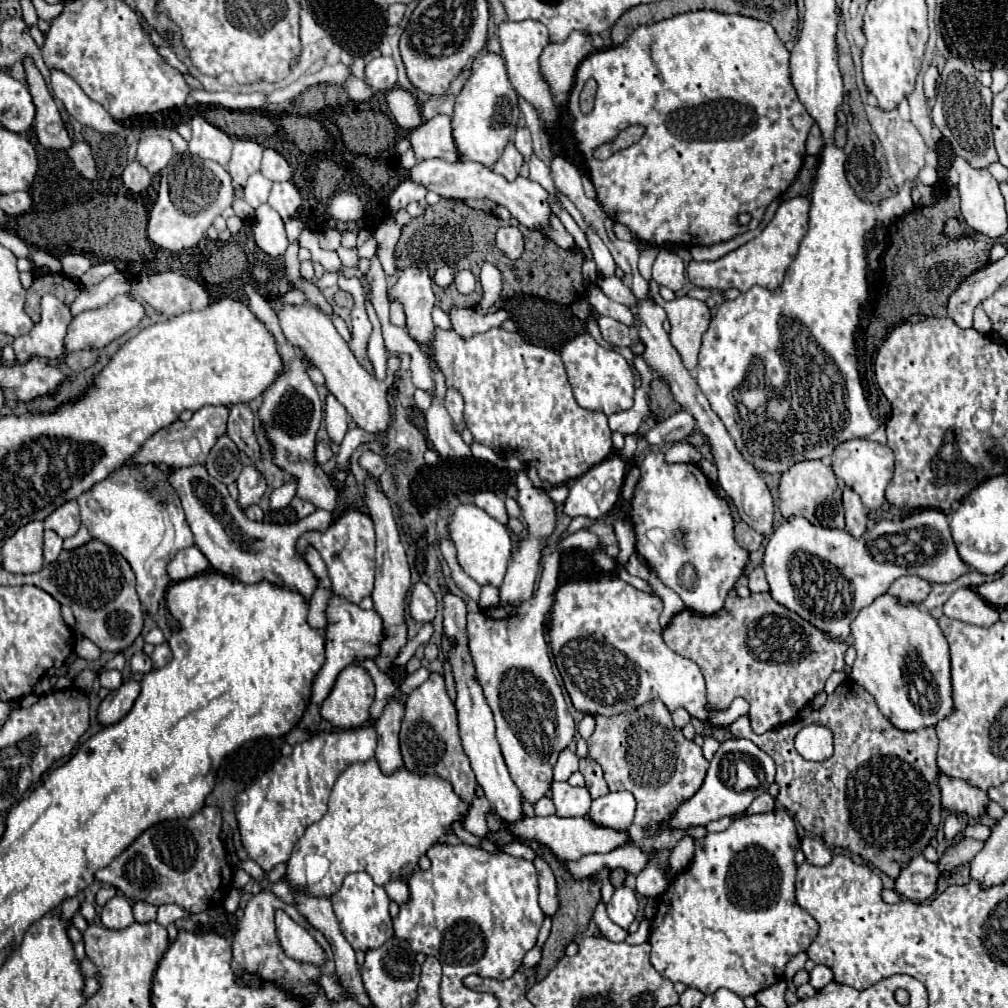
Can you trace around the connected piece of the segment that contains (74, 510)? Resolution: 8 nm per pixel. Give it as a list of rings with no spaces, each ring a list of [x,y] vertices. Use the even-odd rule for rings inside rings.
[[[70,500],[62,506],[58,506],[46,520],[44,526],[54,530],[58,536],[68,538],[72,534],[76,534],[76,530],[80,528],[80,512],[78,512],[78,504],[76,500]]]

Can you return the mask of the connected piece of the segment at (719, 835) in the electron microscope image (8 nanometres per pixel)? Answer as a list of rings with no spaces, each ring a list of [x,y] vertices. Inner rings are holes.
[[[786,810],[732,818],[724,832],[710,832],[698,840],[692,866],[662,894],[662,902],[658,902],[652,920],[650,962],[658,974],[672,982],[684,982],[688,988],[696,988],[704,994],[726,988],[742,998],[754,996],[780,982],[786,964],[798,952],[806,952],[818,934],[818,922],[798,906],[794,896],[794,852],[798,846],[800,838]]]

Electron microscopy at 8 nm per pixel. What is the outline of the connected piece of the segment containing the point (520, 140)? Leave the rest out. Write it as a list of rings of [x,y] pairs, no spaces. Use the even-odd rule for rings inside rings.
[[[518,128],[516,130],[516,134],[514,134],[514,146],[524,156],[524,162],[528,162],[530,156],[532,156],[532,138],[530,138],[528,128]]]

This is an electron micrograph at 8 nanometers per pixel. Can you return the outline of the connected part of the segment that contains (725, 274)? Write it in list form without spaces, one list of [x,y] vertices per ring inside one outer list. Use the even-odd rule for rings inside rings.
[[[796,196],[790,200],[784,200],[774,218],[766,224],[766,228],[760,232],[760,236],[752,238],[738,250],[714,260],[714,262],[696,262],[692,260],[686,266],[688,280],[696,284],[698,288],[716,288],[716,290],[730,290],[736,288],[740,292],[748,292],[752,286],[764,286],[774,290],[776,286],[782,284],[784,272],[794,260],[798,246],[808,232],[808,210],[810,210],[810,200],[804,196]]]

